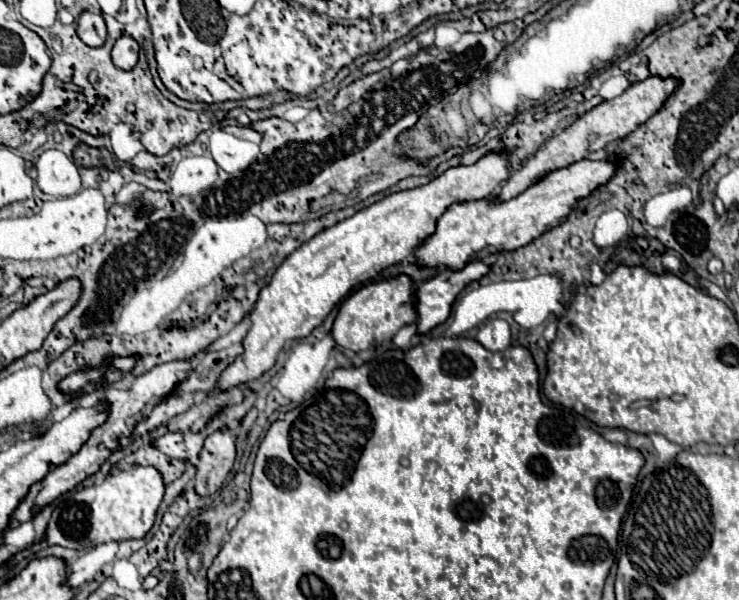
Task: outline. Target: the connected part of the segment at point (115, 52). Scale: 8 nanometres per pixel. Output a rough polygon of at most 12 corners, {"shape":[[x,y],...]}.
{"shape":[[120,37],[112,49],[116,67],[130,71],[138,63],[138,43]]}

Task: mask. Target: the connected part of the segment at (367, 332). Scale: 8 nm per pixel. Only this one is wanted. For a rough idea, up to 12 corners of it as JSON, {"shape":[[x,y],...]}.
{"shape":[[406,275],[354,291],[332,323],[336,347],[364,351],[416,323]]}

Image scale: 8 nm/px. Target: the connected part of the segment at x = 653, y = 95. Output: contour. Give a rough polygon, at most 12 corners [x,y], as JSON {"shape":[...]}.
{"shape":[[648,77],[528,157],[494,201],[586,159],[648,121],[678,81]]}

